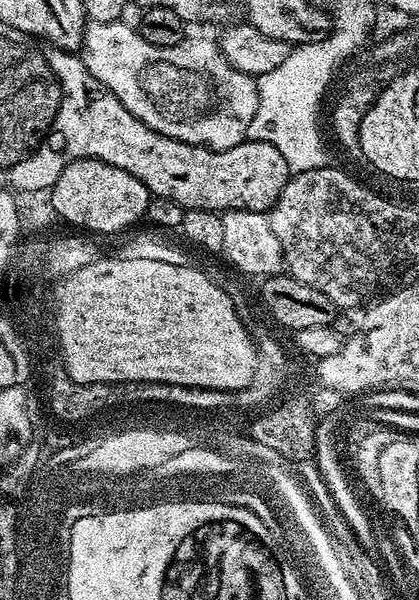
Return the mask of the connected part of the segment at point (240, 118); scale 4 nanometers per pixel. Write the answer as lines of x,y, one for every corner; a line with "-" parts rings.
120,22
90,23
85,29
83,59
85,69
92,76
99,78
99,82
103,82
103,86
107,86
135,118
159,134
219,152
235,147
248,137
251,118
255,118
257,109
257,81
235,70
235,66
223,58
220,47
214,41
212,44
209,40
186,38
179,46
164,48
151,46
151,42
142,38
140,31
128,29

